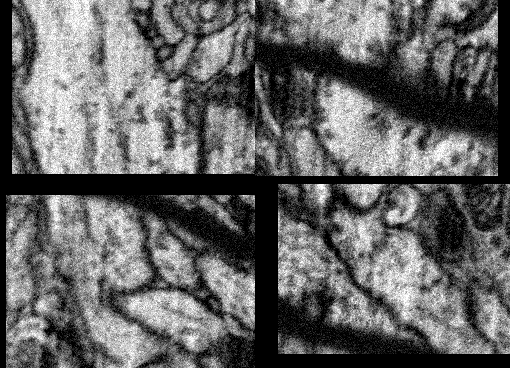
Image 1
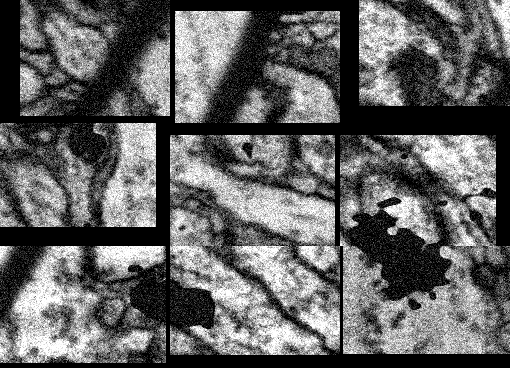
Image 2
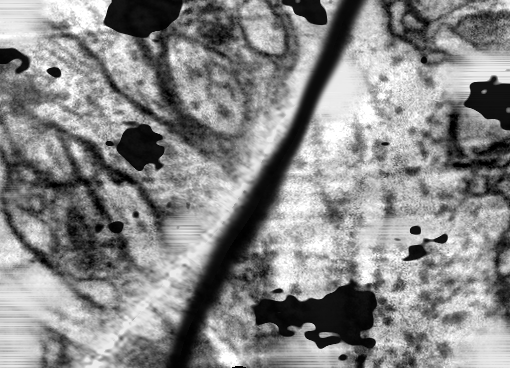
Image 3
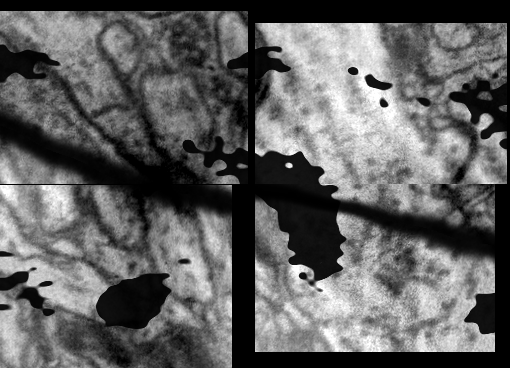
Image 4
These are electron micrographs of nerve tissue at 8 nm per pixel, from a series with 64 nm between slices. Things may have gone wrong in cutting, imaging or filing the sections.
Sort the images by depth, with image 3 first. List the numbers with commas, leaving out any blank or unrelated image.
3, 4, 2, 1

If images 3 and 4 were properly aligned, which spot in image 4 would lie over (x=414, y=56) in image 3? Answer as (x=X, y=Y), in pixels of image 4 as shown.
(x=420, y=118)

